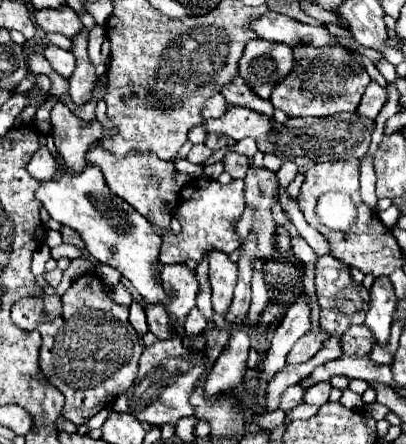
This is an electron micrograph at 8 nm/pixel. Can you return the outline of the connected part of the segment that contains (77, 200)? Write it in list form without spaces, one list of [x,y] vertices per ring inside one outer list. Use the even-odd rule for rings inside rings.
[[[87,163],[81,173],[71,173],[59,167],[59,173],[53,179],[39,183],[35,197],[49,211],[51,219],[79,231],[81,239],[85,241],[87,253],[95,261],[115,267],[149,303],[169,301],[163,293],[161,283],[153,275],[153,263],[157,261],[161,247],[159,231],[127,201],[121,201],[121,197],[109,191],[101,169],[91,163]]]

